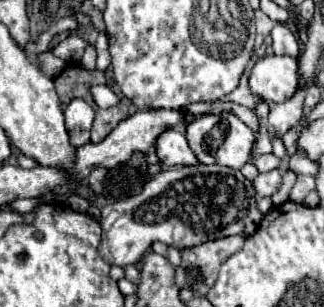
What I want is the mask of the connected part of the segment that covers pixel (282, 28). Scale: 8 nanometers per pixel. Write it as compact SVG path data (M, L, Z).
M276 23L276 27L272 29L270 37L272 37L274 55L290 55L290 57L298 57L300 55L296 33L286 23Z

